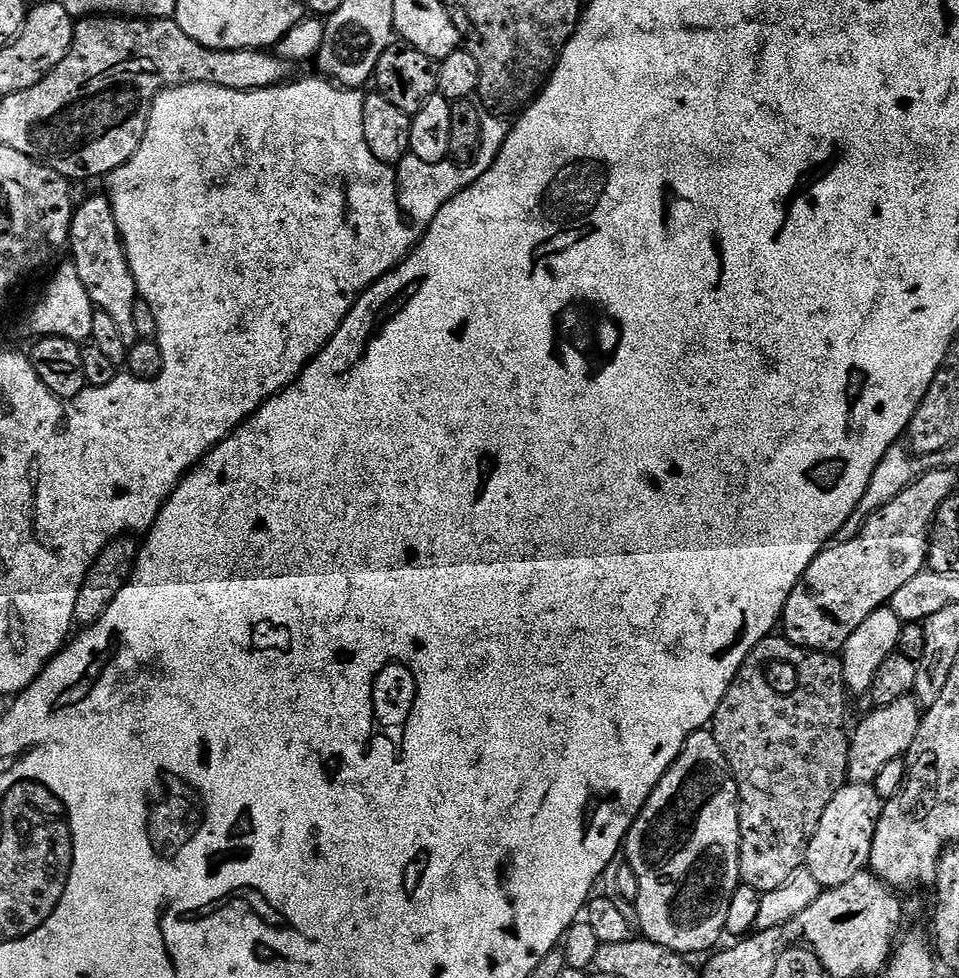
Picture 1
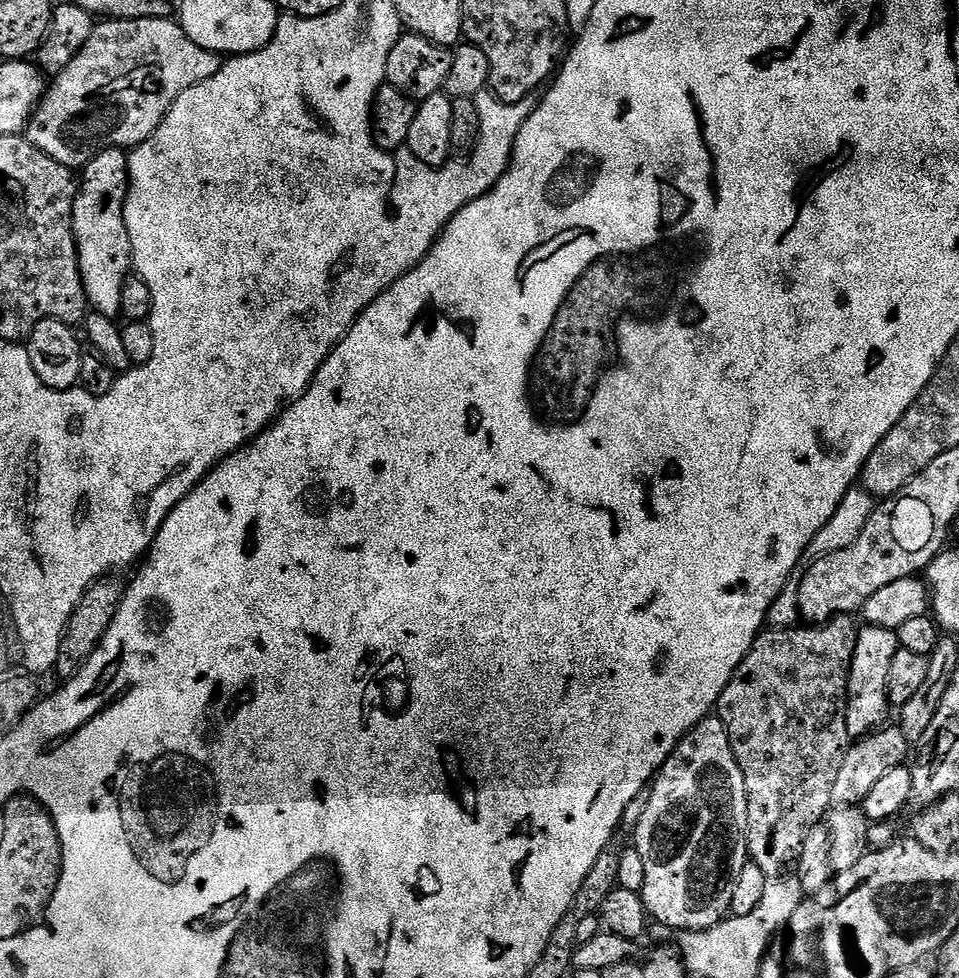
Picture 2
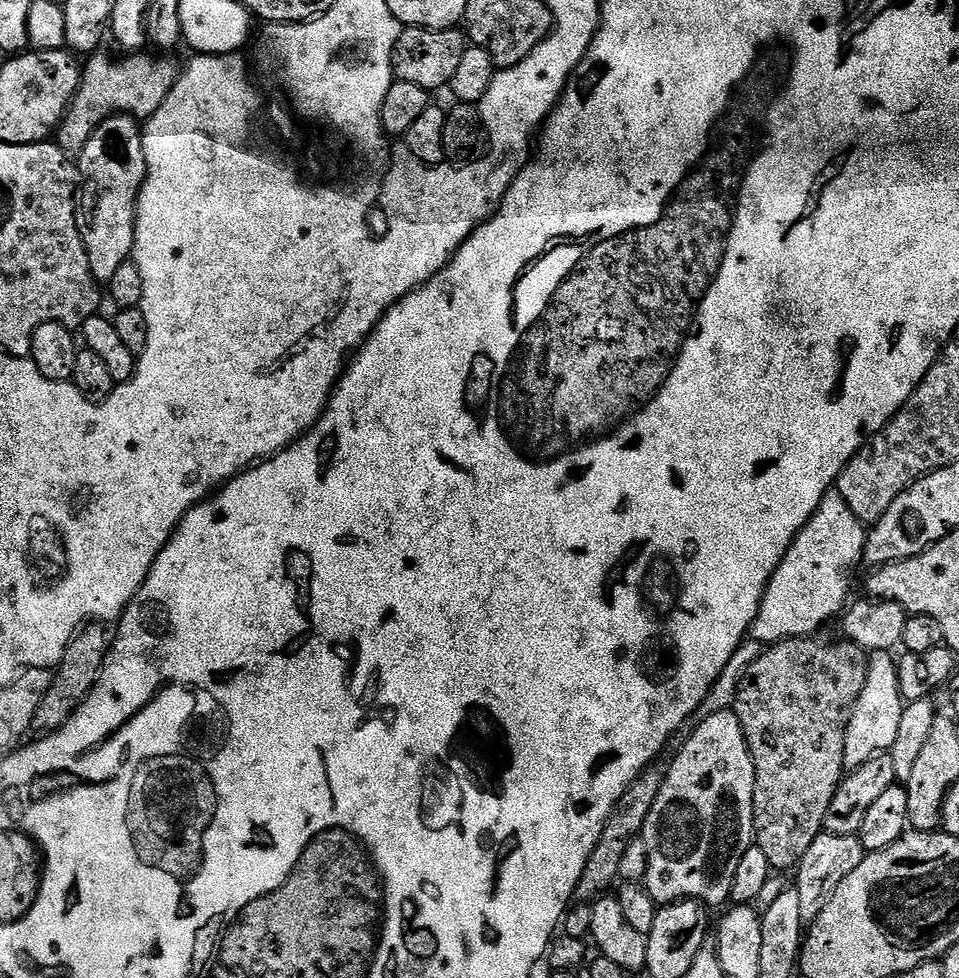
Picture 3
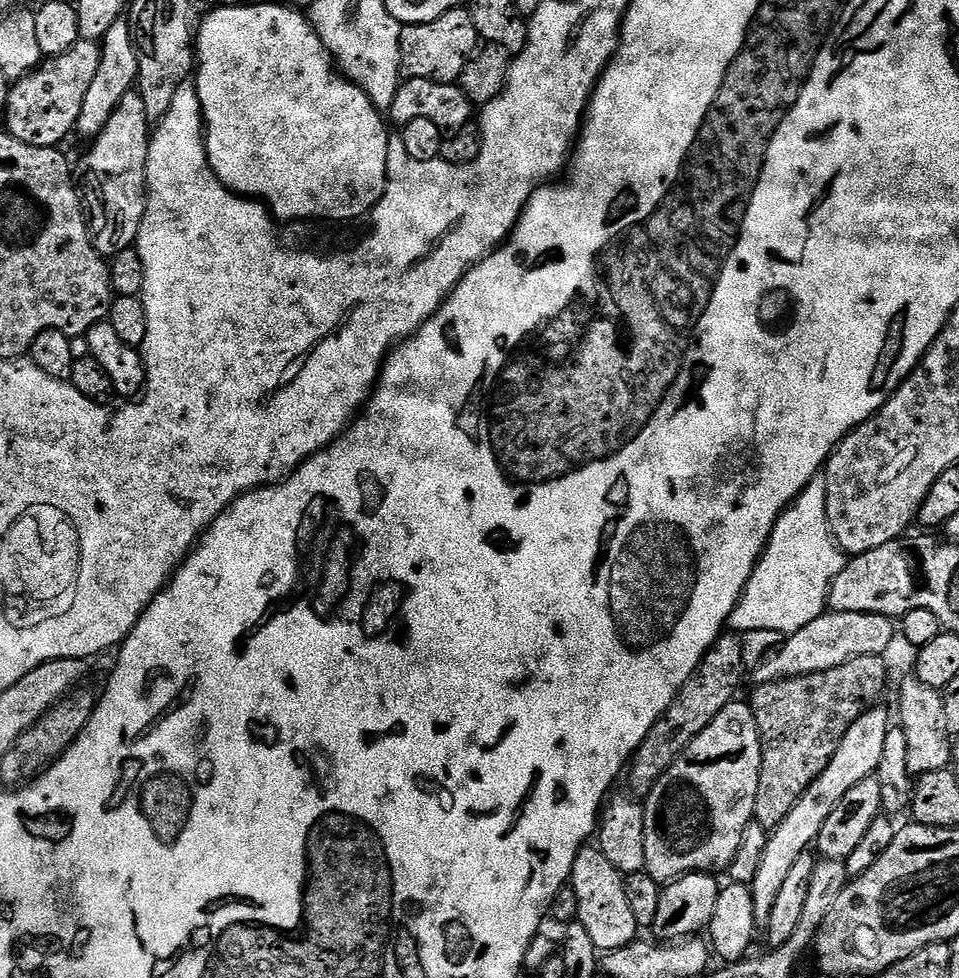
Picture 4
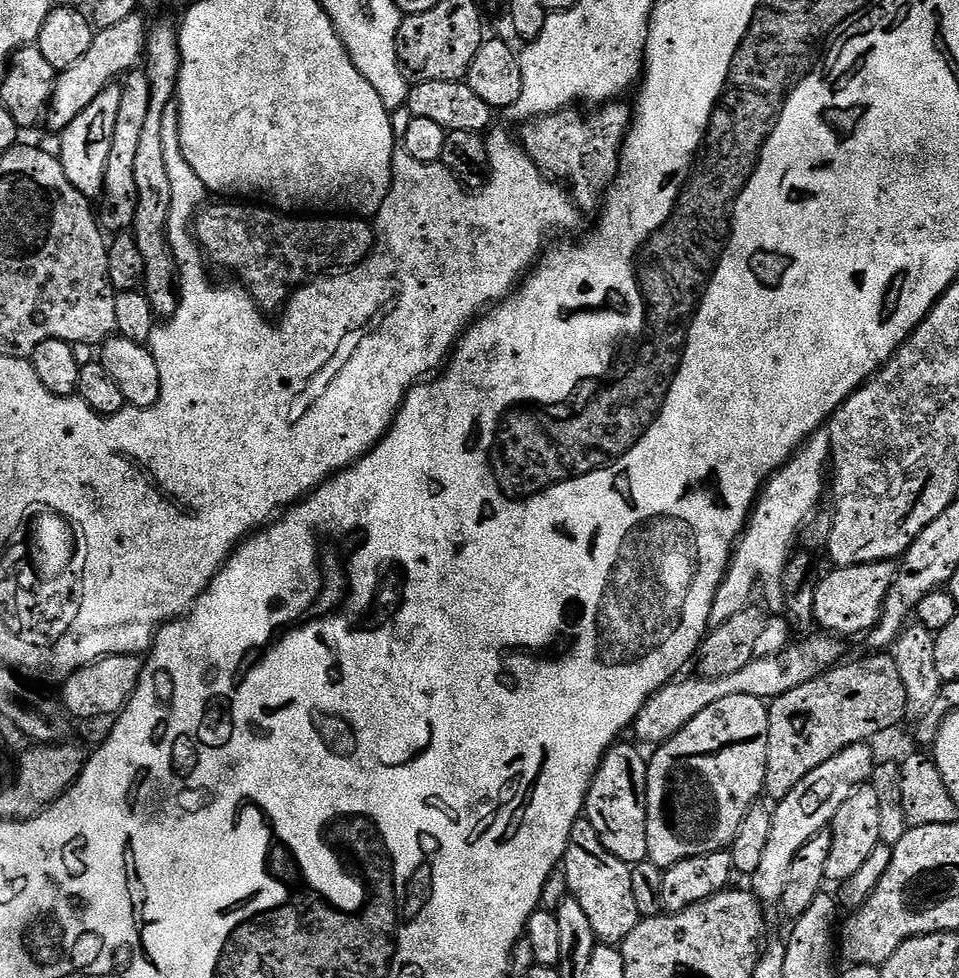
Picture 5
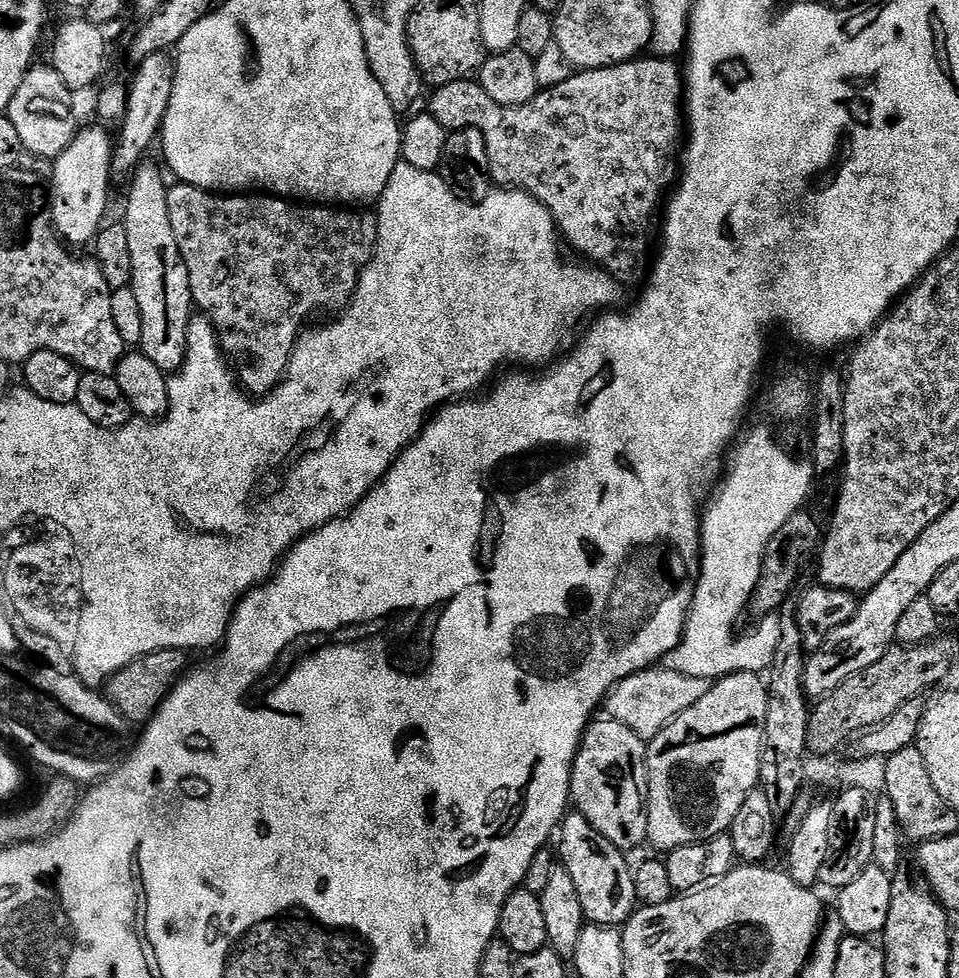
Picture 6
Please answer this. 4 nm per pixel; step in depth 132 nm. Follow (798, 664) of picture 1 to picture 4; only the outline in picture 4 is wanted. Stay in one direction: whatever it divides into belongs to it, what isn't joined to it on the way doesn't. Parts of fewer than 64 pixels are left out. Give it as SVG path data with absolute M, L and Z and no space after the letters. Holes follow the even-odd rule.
M884 656L850 658L834 670L775 680L753 687L750 703L758 722L762 746L762 770L758 798L754 802L755 823L769 830L777 828L806 790L830 766L830 758L842 746L846 730L861 714L877 703L888 684Z

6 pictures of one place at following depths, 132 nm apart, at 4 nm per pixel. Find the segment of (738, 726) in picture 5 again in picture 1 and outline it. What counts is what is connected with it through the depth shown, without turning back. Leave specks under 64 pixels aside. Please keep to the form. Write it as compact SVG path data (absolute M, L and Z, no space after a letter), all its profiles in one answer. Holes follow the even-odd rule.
M701 730L688 735L678 758L672 763L667 774L658 782L658 786L650 794L646 806L632 823L632 828L628 831L628 839L624 842L623 851L626 853L626 863L632 867L634 874L638 874L638 898L634 901L634 908L636 908L637 917L635 916L635 919L638 921L639 931L640 928L644 931L641 932L643 939L658 942L658 946L666 946L681 954L704 952L707 948L712 947L715 949L717 947L715 944L719 942L720 936L725 935L726 914L730 914L730 902L742 881L740 879L740 795L736 792L736 780L732 777L730 766L711 731Z

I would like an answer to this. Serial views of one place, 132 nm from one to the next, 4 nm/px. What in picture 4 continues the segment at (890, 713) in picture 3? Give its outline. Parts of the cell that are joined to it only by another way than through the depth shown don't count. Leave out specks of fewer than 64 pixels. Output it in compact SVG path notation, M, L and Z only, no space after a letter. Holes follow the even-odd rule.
M880 707L869 708L860 715L858 722L854 722L854 726L850 726L850 730L846 730L846 738L842 738L842 746L838 746L834 758L830 758L830 766L826 766L826 770L822 770L819 778L806 790L806 794L798 798L794 810L790 810L783 822L771 829L766 851L762 853L762 862L758 865L758 874L754 874L754 882L750 885L757 925L767 925L770 910L774 910L774 901L778 898L794 861L802 858L802 854L815 845L822 826L826 826L826 818L830 818L834 811L834 806L838 806L838 802L842 802L842 798L846 798L846 793L854 790L858 782L868 776L875 776L878 762L882 762L882 749L890 727L888 712Z

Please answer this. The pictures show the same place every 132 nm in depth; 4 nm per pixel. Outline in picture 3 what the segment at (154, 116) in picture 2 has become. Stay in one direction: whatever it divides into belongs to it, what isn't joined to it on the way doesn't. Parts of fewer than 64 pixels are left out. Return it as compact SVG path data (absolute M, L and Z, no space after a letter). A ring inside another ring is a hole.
M101 50L87 57L88 64L86 60L82 68L80 89L60 122L58 143L69 154L79 154L86 146L90 134L94 134L94 130L106 118L121 114L151 118L160 109L162 102L166 102L168 93L176 85L178 68L168 60L155 64L145 54L124 54L121 60L115 60L106 53Z

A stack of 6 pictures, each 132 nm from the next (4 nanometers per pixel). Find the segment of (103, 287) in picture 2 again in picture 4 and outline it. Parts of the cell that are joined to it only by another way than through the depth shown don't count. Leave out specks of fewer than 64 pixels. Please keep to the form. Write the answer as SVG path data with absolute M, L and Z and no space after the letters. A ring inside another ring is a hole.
M133 90L126 94L126 98L122 98L122 102L118 102L118 106L114 106L114 114L110 114L110 122L106 122L100 135L91 141L92 149L81 158L80 168L78 164L78 184L82 189L88 236L92 239L94 250L98 250L98 254L102 257L111 258L122 254L122 250L133 247L138 238L148 195L146 162L149 139L150 121L146 114L146 106L142 102L139 91Z

